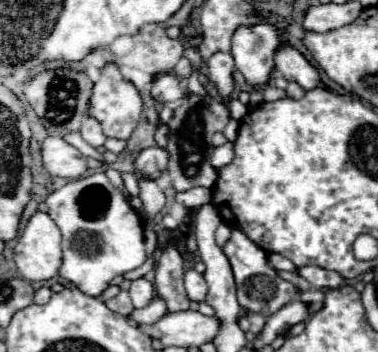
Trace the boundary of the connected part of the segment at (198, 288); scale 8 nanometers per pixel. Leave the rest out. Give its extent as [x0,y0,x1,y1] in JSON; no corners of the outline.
[184,269,208,303]

